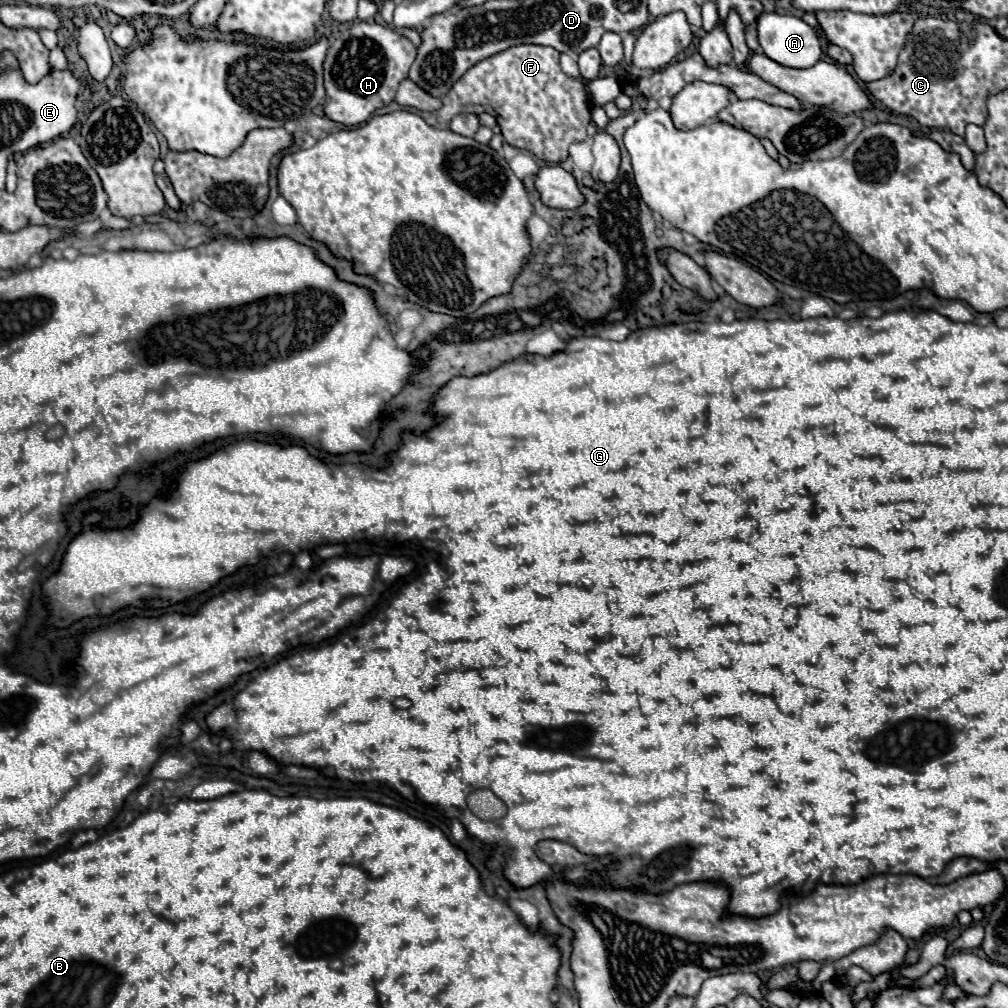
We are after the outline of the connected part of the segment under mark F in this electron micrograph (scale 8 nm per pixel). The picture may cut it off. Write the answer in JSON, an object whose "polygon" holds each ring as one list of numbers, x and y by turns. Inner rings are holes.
{"polygon":[[516,45,502,53,496,53,474,67,470,67,454,87,442,97,442,107,436,117,438,123,450,123,450,119,458,113,488,113,497,116,497,122,504,141,512,147,526,149,542,161,562,163,568,157,568,145,574,141,582,141,586,137,586,127,590,125,590,105,584,83,562,73,558,63,560,53,554,47,544,45]]}

